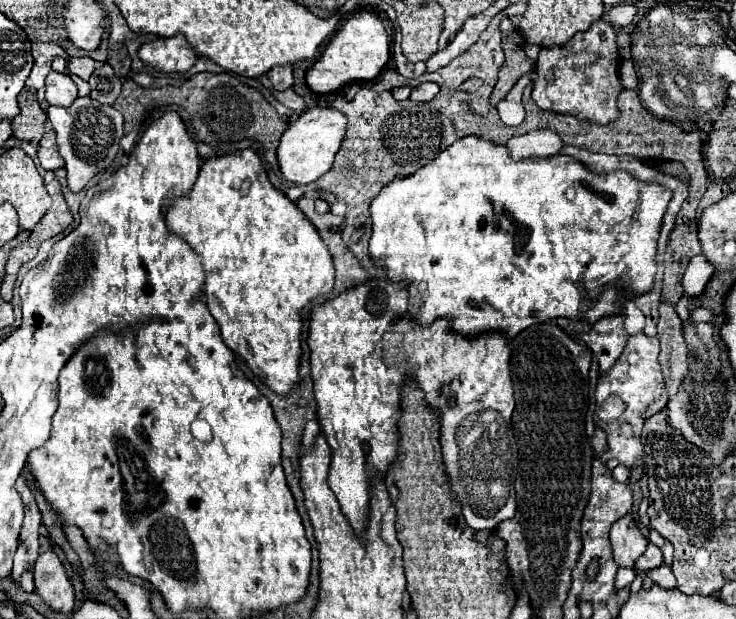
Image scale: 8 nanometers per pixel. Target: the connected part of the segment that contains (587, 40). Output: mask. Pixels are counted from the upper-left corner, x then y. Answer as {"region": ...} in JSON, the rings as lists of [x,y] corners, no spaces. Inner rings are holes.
{"region":[[[597,20],[589,30],[577,32],[567,44],[541,50],[531,96],[541,110],[581,116],[581,120],[593,120],[607,126],[619,116],[617,98],[623,90],[619,66],[621,56],[617,52],[615,30],[605,20]]]}

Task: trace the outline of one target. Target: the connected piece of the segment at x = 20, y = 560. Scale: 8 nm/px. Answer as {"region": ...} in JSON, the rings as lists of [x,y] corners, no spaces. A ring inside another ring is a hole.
{"region":[[[35,504],[35,516],[31,518],[31,522],[29,520],[23,522],[23,528],[21,528],[21,544],[17,548],[15,566],[11,574],[11,580],[15,584],[19,584],[23,572],[29,570],[29,566],[33,566],[39,556],[39,528],[41,528],[41,512]]]}

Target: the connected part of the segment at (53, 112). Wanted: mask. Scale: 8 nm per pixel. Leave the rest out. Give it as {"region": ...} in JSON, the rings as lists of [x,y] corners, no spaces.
{"region":[[[85,96],[77,98],[69,108],[49,106],[47,116],[57,132],[57,146],[61,158],[65,160],[69,190],[81,192],[99,172],[111,168],[123,136],[123,114],[113,106],[97,104],[93,98]]]}

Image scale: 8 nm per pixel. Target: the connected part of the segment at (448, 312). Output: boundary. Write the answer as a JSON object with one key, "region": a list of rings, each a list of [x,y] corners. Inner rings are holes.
{"region":[[[465,136],[465,138],[459,138],[455,144],[451,144],[451,146],[449,146],[445,152],[441,152],[435,160],[431,160],[431,164],[421,166],[415,174],[409,174],[409,176],[405,176],[405,178],[393,178],[393,180],[389,182],[389,186],[385,186],[385,188],[373,198],[371,208],[369,208],[369,212],[371,212],[371,220],[373,220],[373,224],[371,224],[371,238],[369,238],[369,254],[371,254],[371,258],[373,258],[373,262],[375,262],[377,268],[381,268],[381,270],[385,270],[385,272],[407,274],[407,278],[411,278],[409,286],[415,288],[415,304],[409,304],[409,316],[411,316],[411,320],[417,322],[419,326],[429,326],[429,324],[433,324],[433,322],[439,320],[439,318],[449,318],[449,326],[451,326],[451,330],[457,332],[457,334],[461,334],[461,336],[465,336],[465,338],[477,338],[477,336],[481,336],[481,334],[485,334],[485,332],[489,332],[489,330],[491,330],[491,332],[501,332],[501,334],[505,334],[507,338],[513,338],[513,336],[517,336],[521,330],[525,330],[525,328],[529,328],[529,326],[533,326],[533,324],[549,322],[551,318],[559,318],[559,316],[575,318],[575,320],[589,320],[589,322],[595,322],[595,320],[599,320],[601,316],[617,314],[617,312],[619,312],[617,290],[619,290],[621,286],[625,286],[627,280],[629,280],[629,286],[631,286],[633,294],[643,294],[643,292],[651,290],[653,280],[655,280],[655,272],[657,272],[657,266],[655,266],[657,234],[659,234],[661,218],[663,218],[663,214],[665,214],[671,198],[672,192],[668,188],[663,188],[663,186],[659,186],[659,184],[643,184],[643,182],[635,180],[633,176],[629,176],[627,172],[611,172],[611,174],[595,176],[593,172],[585,170],[585,168],[581,166],[581,162],[577,162],[577,160],[573,160],[573,158],[569,158],[569,156],[525,158],[525,160],[517,160],[517,162],[515,162],[515,160],[509,158],[509,152],[507,152],[505,146],[497,146],[497,144],[493,144],[493,142],[479,140],[477,136]]]}

